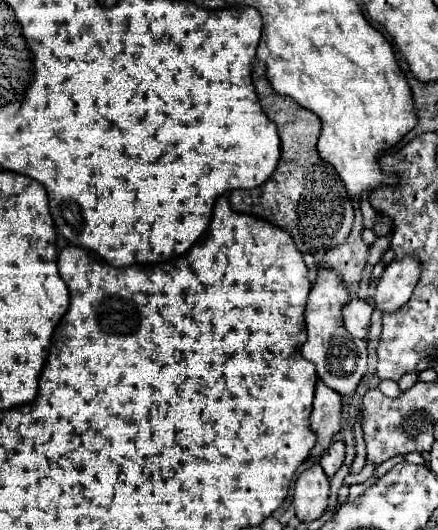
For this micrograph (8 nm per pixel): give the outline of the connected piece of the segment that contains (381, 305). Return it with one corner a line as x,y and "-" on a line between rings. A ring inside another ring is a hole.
406,257
392,261
376,283
376,309
382,313
396,313
410,299
414,283
418,283
418,277
418,259

